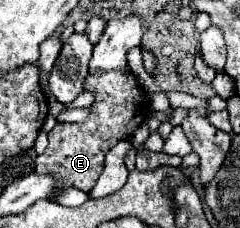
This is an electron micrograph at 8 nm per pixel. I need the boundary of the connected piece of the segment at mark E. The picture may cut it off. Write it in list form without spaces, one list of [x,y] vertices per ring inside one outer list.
[[[97,72],[95,76],[89,76],[85,80],[85,90],[95,92],[95,102],[91,106],[89,118],[79,124],[57,122],[49,132],[47,150],[35,160],[35,172],[51,174],[59,188],[73,186],[89,192],[105,168],[107,152],[119,140],[133,136],[133,132],[147,120],[151,106],[147,100],[147,92],[143,92],[135,76],[127,76],[125,72]]]

